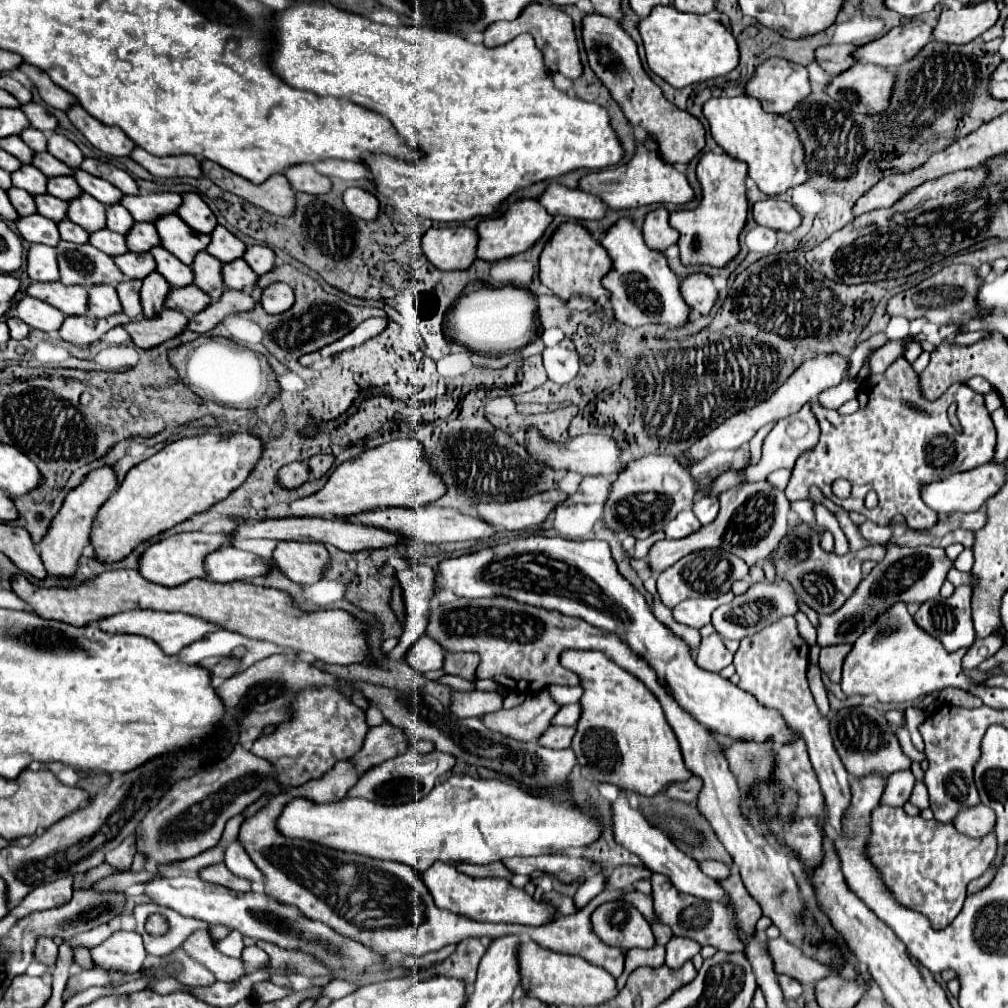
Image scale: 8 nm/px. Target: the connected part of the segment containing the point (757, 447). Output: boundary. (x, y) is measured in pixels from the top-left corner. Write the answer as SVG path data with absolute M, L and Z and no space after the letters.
M773 421L762 426L762 428L750 440L751 458L748 461L748 465L754 465L761 459L763 441L776 422L777 421Z

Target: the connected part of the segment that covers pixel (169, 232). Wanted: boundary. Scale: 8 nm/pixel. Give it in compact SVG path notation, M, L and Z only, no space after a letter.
M178 215L160 219L160 223L154 223L154 225L160 233L162 247L168 249L172 255L176 255L186 265L192 265L194 257L200 251L204 251L210 243L208 235L196 235L196 231L192 231Z

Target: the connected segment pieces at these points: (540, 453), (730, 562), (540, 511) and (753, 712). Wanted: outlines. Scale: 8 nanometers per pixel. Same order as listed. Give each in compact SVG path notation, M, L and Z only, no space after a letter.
M528 429L522 443L528 447L530 455L536 461L540 461L552 469L568 469L568 471L574 471L580 475L604 475L604 477L614 479L626 467L626 463L622 461L622 447L618 445L618 441L614 437L608 437L608 435L590 435L590 433L580 435L570 441L568 451L560 451L556 443L544 441L544 437L540 437L540 433L536 429Z
M702 549L690 553L676 561L672 567L658 575L658 595L666 607L674 607L684 599L698 599L698 597L720 597L730 591L734 581L740 581L748 575L748 565L722 549Z
M548 491L544 495L534 495L532 499L520 499L516 503L478 505L478 515L488 519L488 523L496 523L500 529L518 531L544 523L558 503L566 499L568 495L562 491Z
M562 537L510 539L496 547L442 561L438 565L438 575L442 583L440 591L450 589L460 597L504 595L520 603L580 617L594 627L620 635L620 639L630 643L632 651L650 661L660 683L666 685L680 707L704 727L730 741L772 741L772 745L778 747L788 745L798 737L776 709L764 707L748 691L742 691L718 673L708 673L696 665L688 645L682 639L676 639L676 635L668 635L668 629L652 615L646 599L618 573L606 541L572 541Z

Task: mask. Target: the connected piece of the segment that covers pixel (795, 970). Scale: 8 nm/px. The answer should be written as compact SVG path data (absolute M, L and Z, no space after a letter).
M784 937L768 941L768 951L772 951L772 959L776 963L776 971L794 977L804 987L814 985L816 981L830 975L830 967L822 965L802 953L800 947L788 943Z

